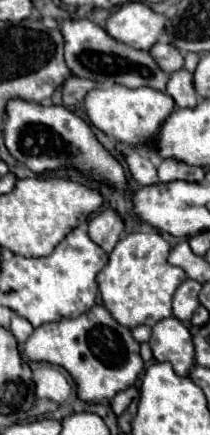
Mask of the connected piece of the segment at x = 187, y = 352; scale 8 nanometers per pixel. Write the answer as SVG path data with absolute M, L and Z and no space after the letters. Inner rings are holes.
M164 318L154 324L150 346L158 362L170 362L178 376L188 376L194 368L194 344L188 328L176 318Z

